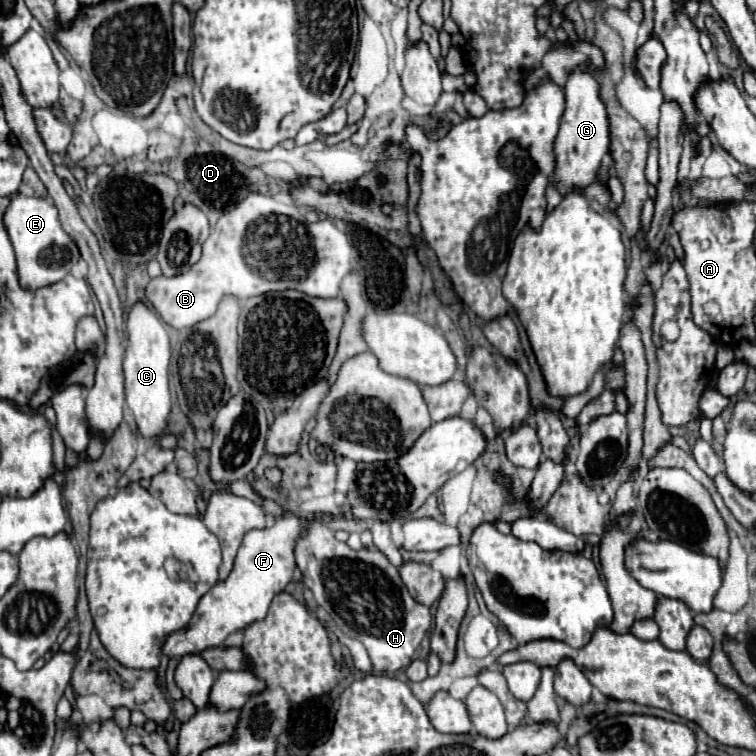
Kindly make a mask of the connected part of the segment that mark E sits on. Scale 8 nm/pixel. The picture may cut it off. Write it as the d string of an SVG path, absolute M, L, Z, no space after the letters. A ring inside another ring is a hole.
M22 194L12 196L10 206L4 214L4 226L16 252L20 286L26 290L36 290L58 282L80 260L80 250L72 236L66 234L60 226L58 210L52 200Z

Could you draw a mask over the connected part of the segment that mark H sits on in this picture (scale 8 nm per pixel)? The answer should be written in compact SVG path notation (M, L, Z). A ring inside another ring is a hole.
M312 522L308 534L296 546L296 564L298 568L302 568L302 584L312 590L316 604L332 616L332 620L346 636L356 638L366 646L374 664L374 672L396 672L412 662L414 652L418 650L422 638L432 626L432 614L430 608L422 606L408 594L408 588L404 586L398 568L392 566L384 554L372 552L368 548L352 550L346 542L338 542L328 526Z

